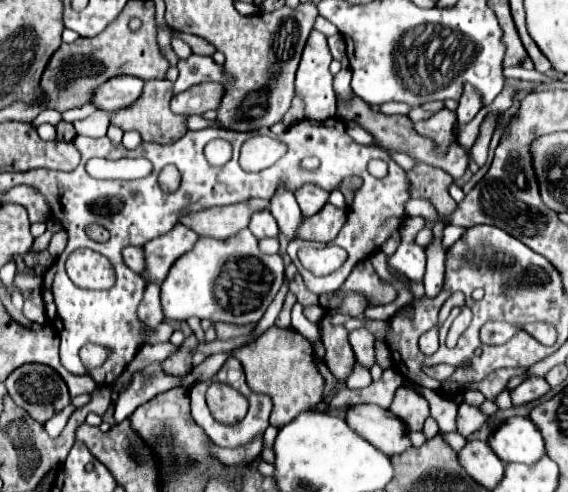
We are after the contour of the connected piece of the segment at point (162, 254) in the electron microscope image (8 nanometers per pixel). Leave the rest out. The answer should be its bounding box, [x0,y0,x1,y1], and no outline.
[142,225,198,283]

